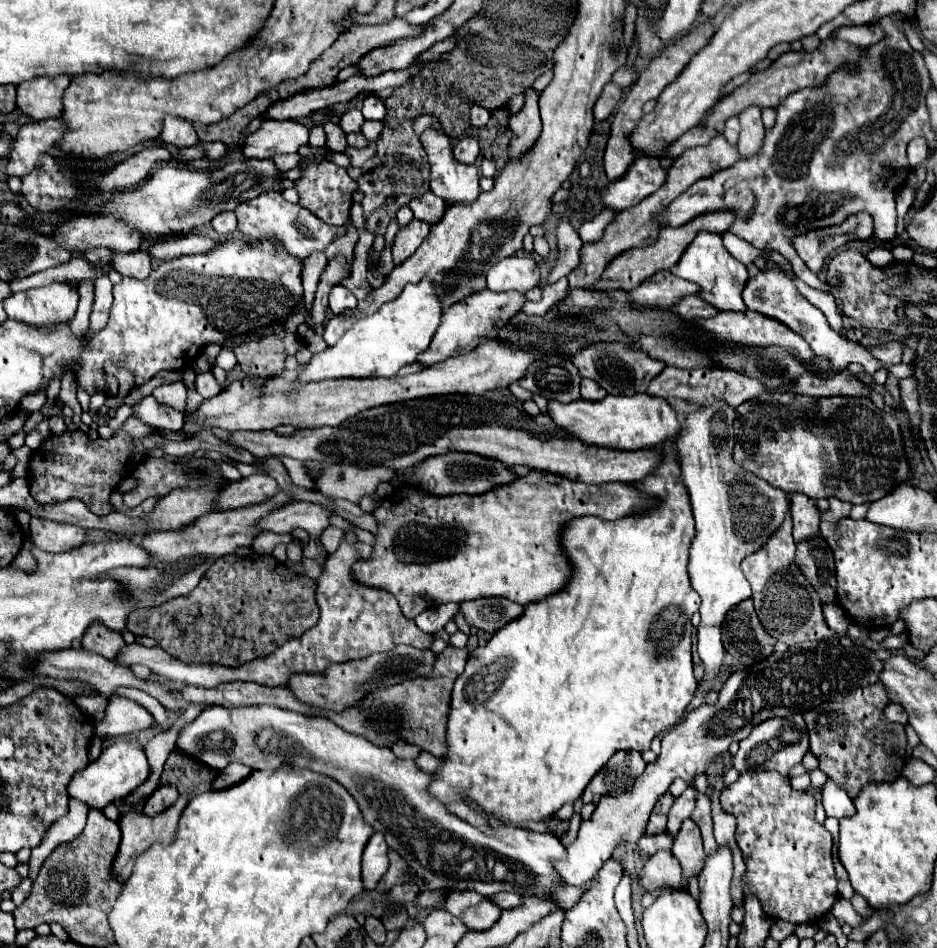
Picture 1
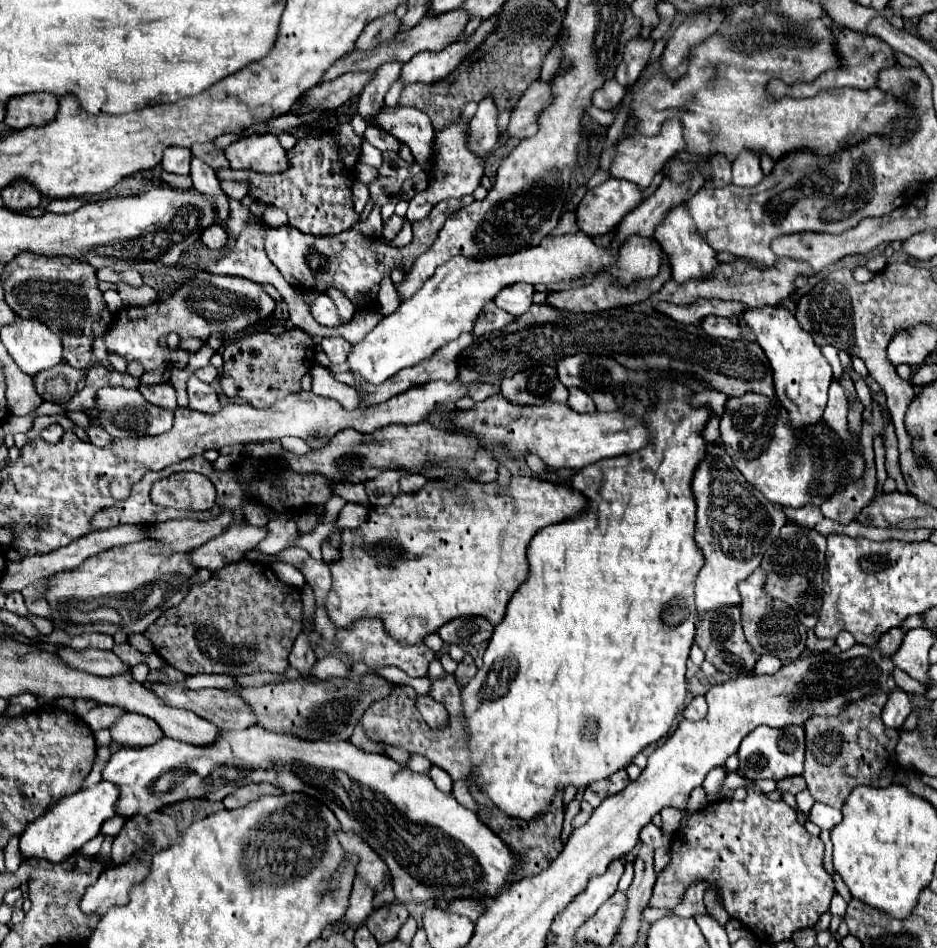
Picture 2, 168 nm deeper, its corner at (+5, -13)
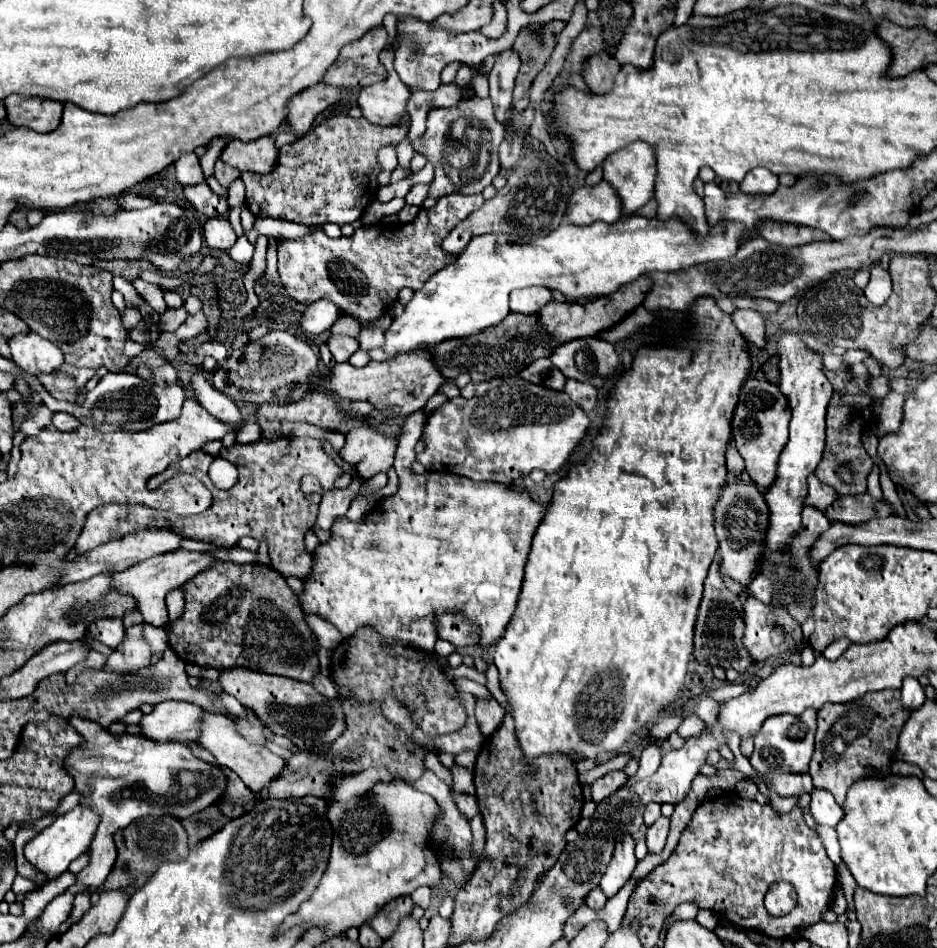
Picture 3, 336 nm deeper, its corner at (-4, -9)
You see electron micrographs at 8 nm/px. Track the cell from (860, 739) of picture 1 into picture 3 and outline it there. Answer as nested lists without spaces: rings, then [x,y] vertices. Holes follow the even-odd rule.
[[[884,689],[876,693],[866,693],[858,701],[850,701],[848,705],[832,705],[832,717],[818,717],[818,731],[816,731],[816,751],[810,761],[810,775],[816,777],[816,789],[826,789],[834,795],[834,799],[842,805],[846,799],[848,787],[864,777],[888,777],[890,765],[896,759],[896,747],[900,731],[906,723],[910,713],[900,709],[900,691]]]

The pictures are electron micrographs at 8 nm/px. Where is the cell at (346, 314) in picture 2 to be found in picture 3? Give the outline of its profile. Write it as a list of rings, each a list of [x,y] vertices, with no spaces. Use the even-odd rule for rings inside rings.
[[[340,313],[338,319],[334,321],[334,325],[330,327],[332,333],[344,333],[344,335],[350,335],[350,337],[358,337],[358,331],[360,331],[360,321],[354,317],[354,315],[348,315],[348,313]]]

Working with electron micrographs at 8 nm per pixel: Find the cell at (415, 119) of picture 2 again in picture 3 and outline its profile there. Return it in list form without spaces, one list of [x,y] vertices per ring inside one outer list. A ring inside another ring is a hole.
[[[388,14],[383,19],[383,25],[388,31],[388,45],[379,55],[381,64],[388,71],[388,77],[380,83],[362,87],[358,96],[358,105],[364,113],[364,117],[376,125],[400,125],[404,117],[408,117],[408,99],[410,89],[400,81],[400,77],[394,71],[394,53],[388,49],[396,36],[397,17]]]

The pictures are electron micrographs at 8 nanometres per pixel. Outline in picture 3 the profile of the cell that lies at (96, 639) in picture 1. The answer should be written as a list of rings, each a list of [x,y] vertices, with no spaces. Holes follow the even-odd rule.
[[[108,619],[108,621],[94,621],[90,625],[88,631],[90,637],[98,639],[102,645],[108,645],[112,649],[116,649],[122,639],[124,639],[124,627],[122,627],[122,619]]]

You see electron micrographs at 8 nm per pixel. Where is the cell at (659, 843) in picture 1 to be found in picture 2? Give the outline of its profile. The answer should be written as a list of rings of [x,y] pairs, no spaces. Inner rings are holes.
[[[647,823],[641,833],[639,833],[639,839],[641,843],[649,845],[651,849],[657,849],[657,847],[667,847],[667,839],[661,835],[661,829],[655,827],[653,823]]]

